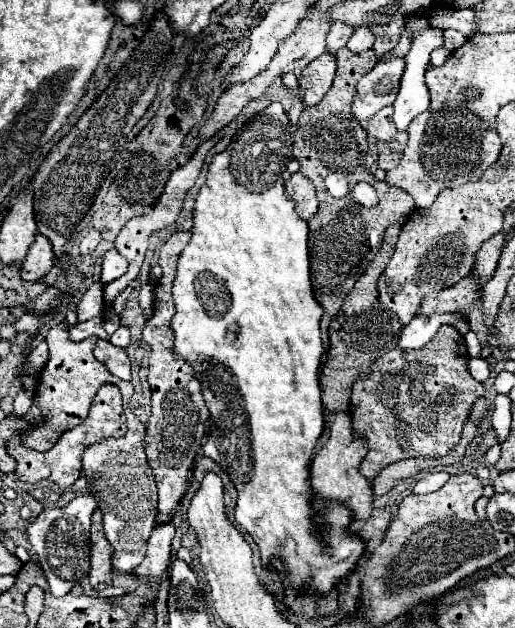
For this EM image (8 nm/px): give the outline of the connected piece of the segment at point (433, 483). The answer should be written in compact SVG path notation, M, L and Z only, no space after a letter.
M435 471L435 473L427 473L423 479L419 479L415 485L413 485L413 493L433 493L437 489L441 489L447 481L449 481L449 473L445 471Z

